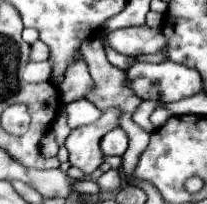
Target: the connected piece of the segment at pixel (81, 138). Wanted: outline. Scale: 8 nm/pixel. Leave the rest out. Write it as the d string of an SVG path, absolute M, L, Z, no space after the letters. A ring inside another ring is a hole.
M108 107L102 111L98 121L74 129L66 139L70 163L80 167L86 175L94 173L104 163L104 155L100 151L102 135L106 135L118 125L120 125L120 109Z

